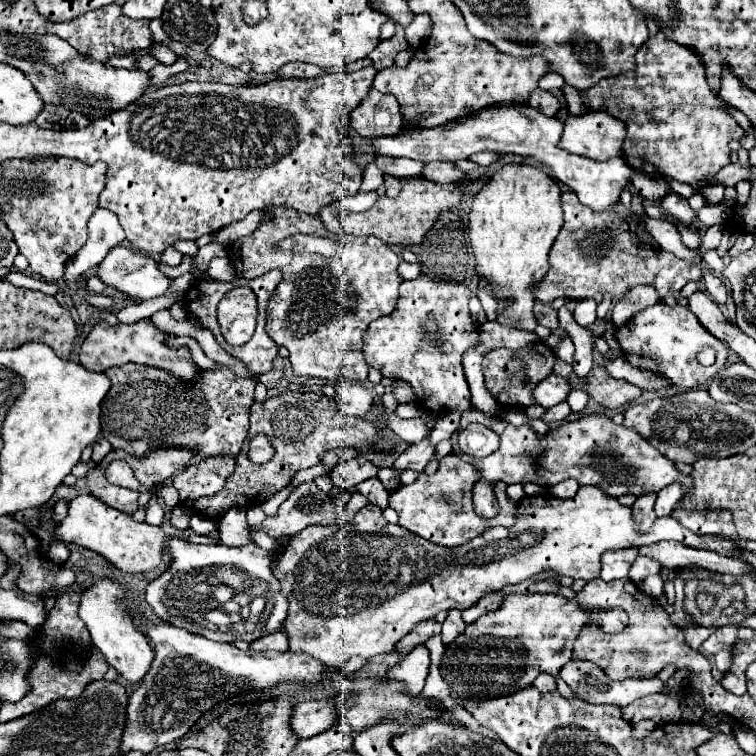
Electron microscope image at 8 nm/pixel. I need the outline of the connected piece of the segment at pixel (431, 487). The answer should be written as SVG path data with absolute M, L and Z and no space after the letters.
M449 453L449 455L441 457L437 473L433 473L433 475L421 473L415 483L403 485L397 491L393 491L389 497L389 507L399 513L401 527L405 527L407 531L411 531L431 543L445 545L445 547L463 545L463 543L475 539L477 535L485 533L491 525L515 523L517 503L507 497L505 483L495 485L495 497L499 501L499 515L493 519L481 519L475 515L473 503L471 503L471 489L473 489L475 479L477 479L477 471L469 463L465 463L461 457L457 457L455 453Z

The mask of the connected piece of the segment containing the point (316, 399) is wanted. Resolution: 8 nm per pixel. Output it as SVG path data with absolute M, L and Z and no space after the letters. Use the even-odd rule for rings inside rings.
M285 391L285 393L279 393L279 395L269 397L265 401L255 401L251 405L251 411L249 411L249 421L251 421L249 435L245 439L241 453L237 455L235 471L227 477L225 487L219 493L205 497L205 499L197 499L193 503L193 507L203 517L219 519L233 507L247 509L247 507L261 505L267 501L267 497L271 497L273 493L277 493L279 489L289 485L297 471L307 469L311 465L317 465L327 451L339 449L339 447L363 449L363 445L371 445L371 441L385 437L381 427L377 427L373 423L365 423L363 419L343 415L335 407L335 399L329 399L329 397L319 395L319 393ZM259 433L267 435L267 439L271 441L271 445L275 449L273 459L269 463L263 463L263 465L253 463L247 455L251 439Z

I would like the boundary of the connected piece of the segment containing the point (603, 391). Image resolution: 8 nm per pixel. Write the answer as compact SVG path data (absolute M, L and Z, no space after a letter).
M557 357L553 365L553 375L563 375L563 379L571 383L571 389L585 391L591 399L595 399L599 405L607 409L627 407L633 401L637 401L643 393L639 387L631 385L629 381L613 379L603 365L593 367L587 377L577 377L571 363Z

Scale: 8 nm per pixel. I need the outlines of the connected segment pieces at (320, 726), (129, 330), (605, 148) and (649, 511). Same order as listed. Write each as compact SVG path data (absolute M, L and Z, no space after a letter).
M319 699L305 701L293 709L291 727L301 739L315 737L337 723L337 707L335 699Z
M141 319L133 325L115 325L115 327L105 321L97 323L81 345L79 361L91 371L105 371L109 367L125 365L131 361L131 363L167 369L169 373L173 373L175 377L179 377L183 381L189 381L191 377L195 377L199 373L199 369L189 369L189 351L187 349L179 349L179 351L169 349L166 345L166 335L159 329L155 329L151 319Z
M589 111L585 115L567 117L559 147L563 147L569 153L581 155L581 157L607 161L607 159L623 155L623 139L625 139L625 123L621 119L615 119L605 111Z
M657 493L653 495L641 495L637 497L635 505L633 505L633 517L635 517L635 529L637 531L649 531L653 521L655 521L655 511L653 511L653 505L655 505L655 499L657 499Z

